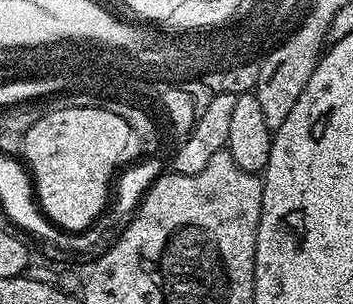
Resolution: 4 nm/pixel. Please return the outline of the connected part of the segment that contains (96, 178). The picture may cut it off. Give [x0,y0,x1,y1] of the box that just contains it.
[21,107,136,233]

